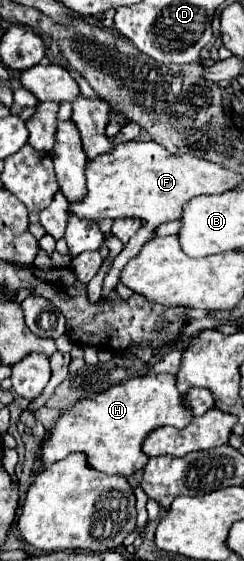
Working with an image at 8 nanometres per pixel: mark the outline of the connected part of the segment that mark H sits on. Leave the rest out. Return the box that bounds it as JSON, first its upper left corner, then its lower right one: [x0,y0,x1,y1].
[41,373,195,477]

